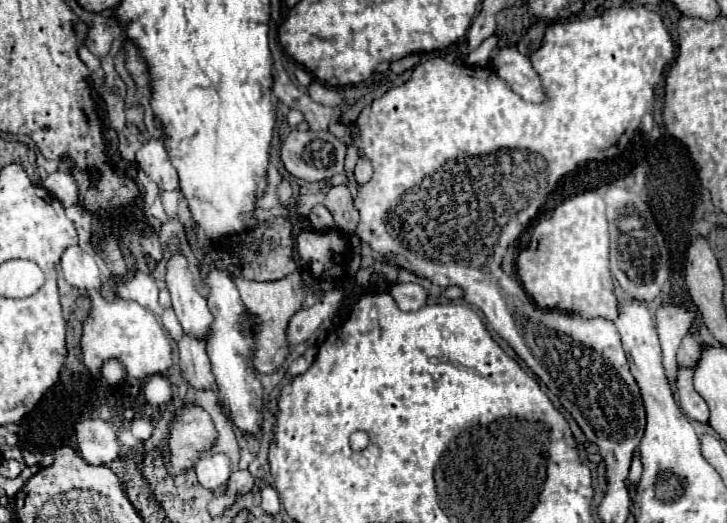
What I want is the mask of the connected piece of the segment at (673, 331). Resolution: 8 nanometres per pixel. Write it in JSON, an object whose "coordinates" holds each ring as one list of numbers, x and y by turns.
{"coordinates":[[668,295,668,301,662,309,656,313,658,321,658,337,664,351,664,371,670,385,678,379,678,365,676,365,676,349,680,347,682,337,688,333,692,321,696,319,694,311,686,311,682,307,676,307,672,303,672,297]]}

